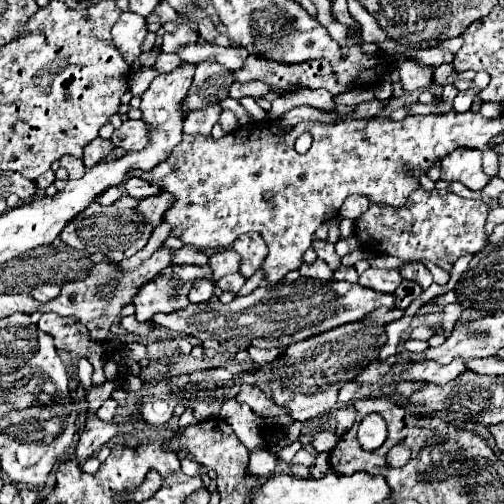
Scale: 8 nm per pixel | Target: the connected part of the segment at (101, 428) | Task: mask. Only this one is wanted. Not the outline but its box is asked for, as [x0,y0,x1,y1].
[77,417,117,461]

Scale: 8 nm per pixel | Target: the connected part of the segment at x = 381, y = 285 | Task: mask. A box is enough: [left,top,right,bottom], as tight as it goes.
[359,267,403,293]

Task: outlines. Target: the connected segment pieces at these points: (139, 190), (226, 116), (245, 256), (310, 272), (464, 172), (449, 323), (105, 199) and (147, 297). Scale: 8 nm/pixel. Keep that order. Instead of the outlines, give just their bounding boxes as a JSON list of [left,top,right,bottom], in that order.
[[123,177,161,199],[219,109,239,133],[233,233,267,279],[299,259,333,281],[441,149,491,191],[441,303,463,337],[95,187,122,205],[135,265,213,321]]

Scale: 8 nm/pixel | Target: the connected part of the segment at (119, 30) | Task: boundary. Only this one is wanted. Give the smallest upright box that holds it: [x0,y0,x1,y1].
[113,13,147,69]

